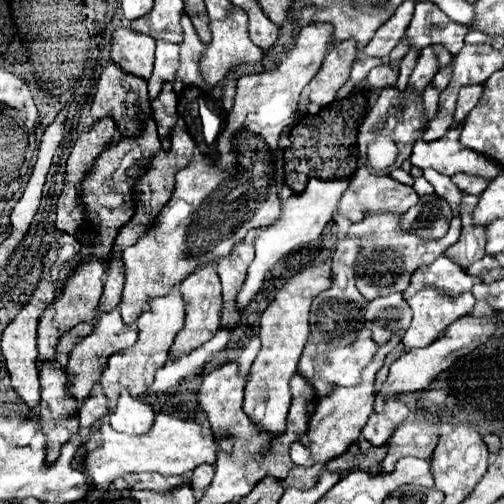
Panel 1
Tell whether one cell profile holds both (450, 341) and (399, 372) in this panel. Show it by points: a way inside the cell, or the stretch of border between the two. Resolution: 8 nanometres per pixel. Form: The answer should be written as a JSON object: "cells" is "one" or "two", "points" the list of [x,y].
{"cells":"one","points":[[423,357]]}

